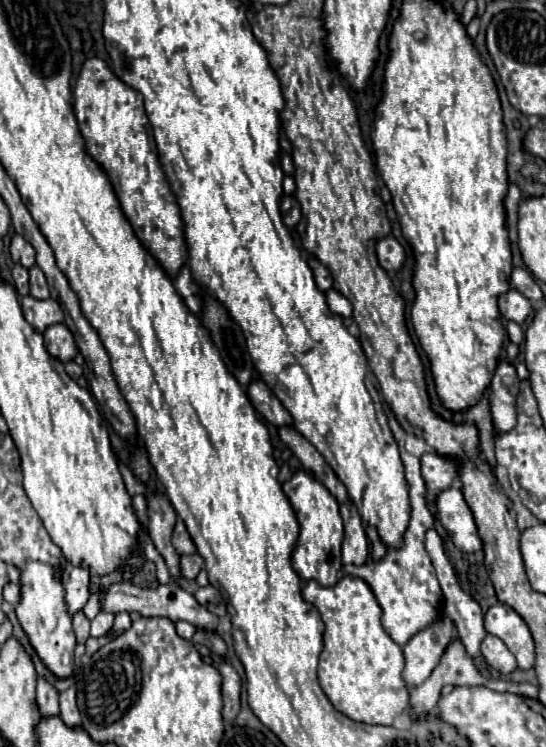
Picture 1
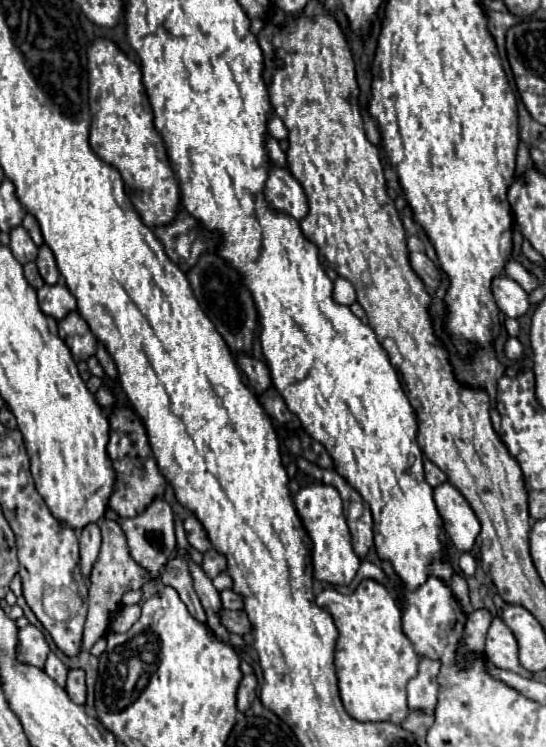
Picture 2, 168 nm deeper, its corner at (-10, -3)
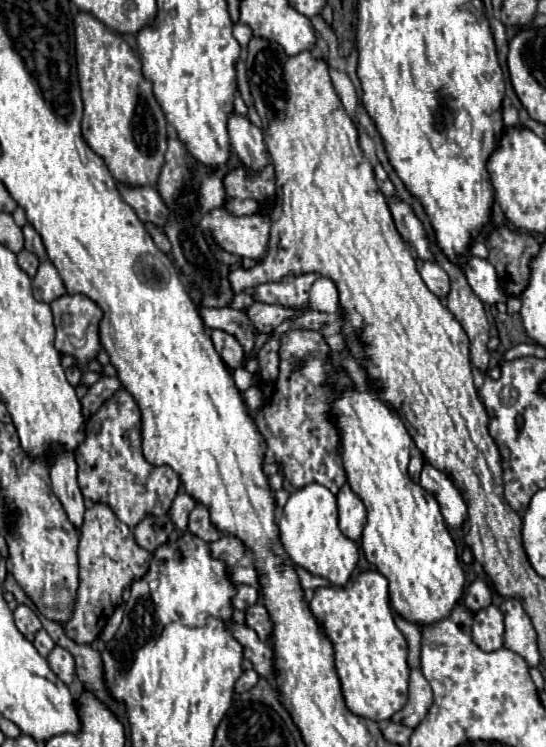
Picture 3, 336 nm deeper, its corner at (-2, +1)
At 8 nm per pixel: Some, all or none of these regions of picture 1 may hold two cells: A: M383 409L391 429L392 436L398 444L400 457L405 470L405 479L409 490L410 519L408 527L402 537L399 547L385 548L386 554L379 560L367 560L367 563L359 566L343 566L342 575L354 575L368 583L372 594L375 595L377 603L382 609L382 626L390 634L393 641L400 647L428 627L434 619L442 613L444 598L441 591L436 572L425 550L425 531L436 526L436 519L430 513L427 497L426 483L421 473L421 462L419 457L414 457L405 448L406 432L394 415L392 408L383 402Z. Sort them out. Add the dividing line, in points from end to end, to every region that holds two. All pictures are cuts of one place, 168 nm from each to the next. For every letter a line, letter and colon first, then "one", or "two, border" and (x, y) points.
A: one

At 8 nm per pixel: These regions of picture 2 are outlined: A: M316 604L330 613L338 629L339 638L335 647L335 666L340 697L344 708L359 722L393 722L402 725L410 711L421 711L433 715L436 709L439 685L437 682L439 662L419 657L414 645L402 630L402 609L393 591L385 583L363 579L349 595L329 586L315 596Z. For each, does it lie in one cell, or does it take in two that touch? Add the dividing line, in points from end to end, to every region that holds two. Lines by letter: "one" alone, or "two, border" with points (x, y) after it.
A: two, border (420, 658), (416, 673), (406, 684), (406, 702), (411, 710)

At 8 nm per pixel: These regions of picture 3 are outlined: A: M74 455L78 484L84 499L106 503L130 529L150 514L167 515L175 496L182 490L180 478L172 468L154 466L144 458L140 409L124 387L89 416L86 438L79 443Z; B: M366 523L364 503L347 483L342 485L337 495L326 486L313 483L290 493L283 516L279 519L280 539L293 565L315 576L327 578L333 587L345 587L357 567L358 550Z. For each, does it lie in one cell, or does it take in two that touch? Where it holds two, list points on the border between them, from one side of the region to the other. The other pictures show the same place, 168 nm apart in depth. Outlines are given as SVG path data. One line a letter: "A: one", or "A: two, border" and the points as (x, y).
A: one
B: two, border (336, 495), (339, 529), (347, 537), (359, 544)

